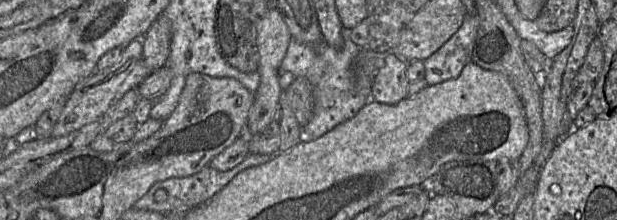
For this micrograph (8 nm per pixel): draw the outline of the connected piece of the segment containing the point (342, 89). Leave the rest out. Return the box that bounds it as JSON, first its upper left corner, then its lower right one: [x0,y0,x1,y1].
[280,29,372,141]

